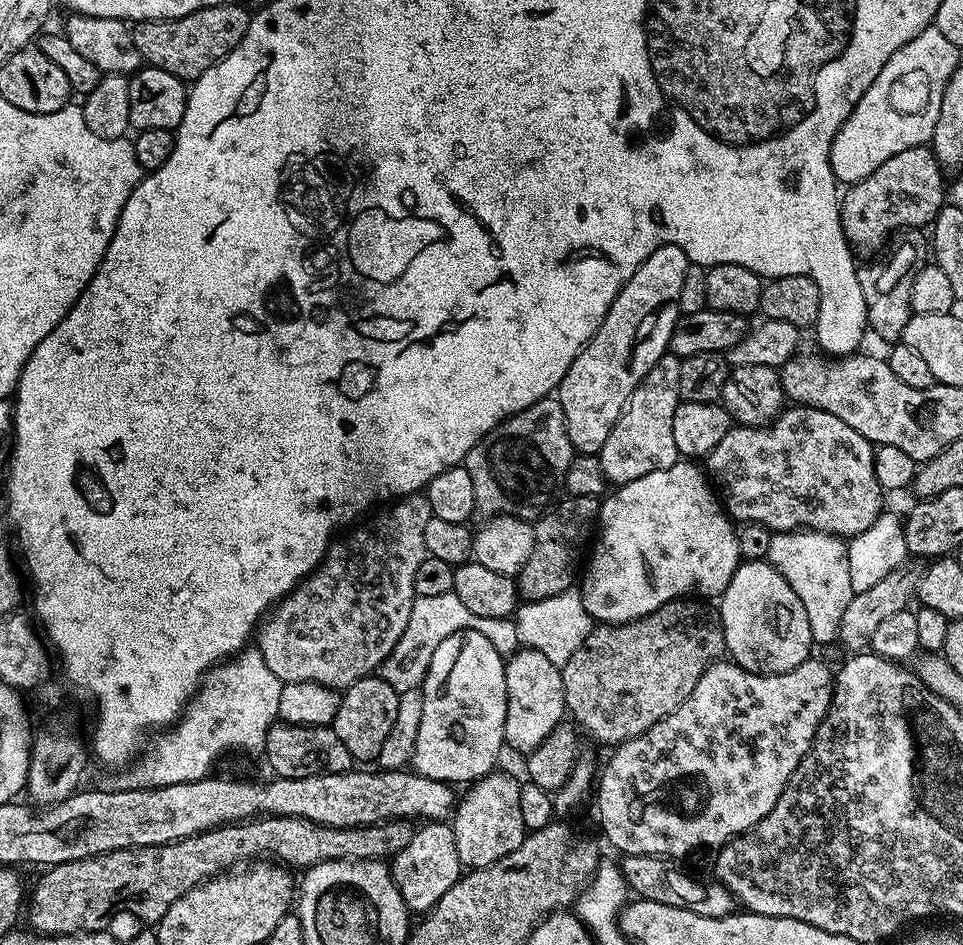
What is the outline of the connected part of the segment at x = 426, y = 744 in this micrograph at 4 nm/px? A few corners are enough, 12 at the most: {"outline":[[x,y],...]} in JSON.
{"outline":[[462,629],[422,685],[419,776],[475,782],[505,747],[505,663]]}

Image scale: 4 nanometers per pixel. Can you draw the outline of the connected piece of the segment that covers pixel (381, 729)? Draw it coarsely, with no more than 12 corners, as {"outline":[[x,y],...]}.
{"outline":[[373,674],[343,689],[330,727],[353,761],[375,761],[400,694]]}

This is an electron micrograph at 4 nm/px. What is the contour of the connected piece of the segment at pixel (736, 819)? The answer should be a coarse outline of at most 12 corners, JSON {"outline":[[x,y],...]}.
{"outline":[[810,658],[710,665],[594,800],[624,856],[719,849],[770,810],[832,701]]}

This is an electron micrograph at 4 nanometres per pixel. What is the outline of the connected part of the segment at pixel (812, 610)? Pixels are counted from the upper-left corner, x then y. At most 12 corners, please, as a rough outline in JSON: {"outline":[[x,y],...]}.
{"outline":[[812,529],[772,535],[766,559],[806,606],[817,645],[855,595],[847,543]]}

